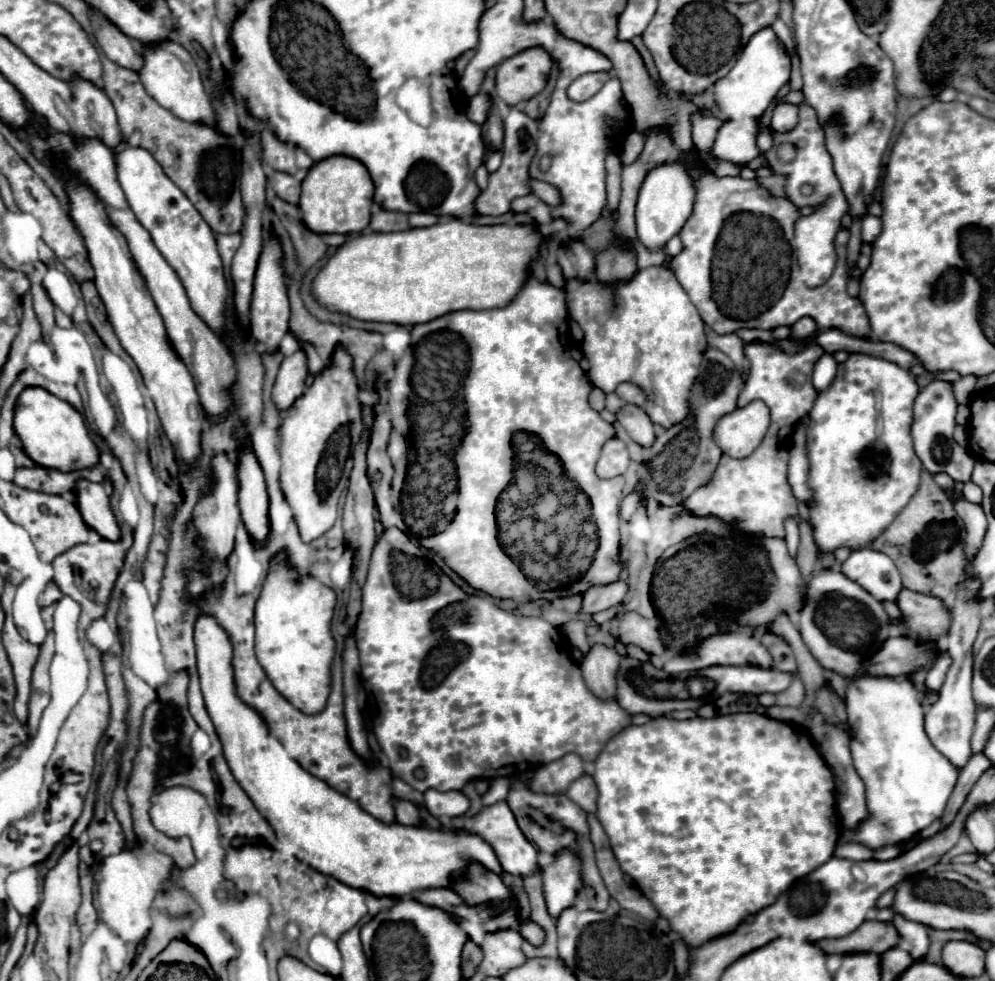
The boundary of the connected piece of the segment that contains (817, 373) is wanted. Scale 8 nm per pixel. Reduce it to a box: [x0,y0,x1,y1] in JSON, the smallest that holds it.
[812,353,836,391]

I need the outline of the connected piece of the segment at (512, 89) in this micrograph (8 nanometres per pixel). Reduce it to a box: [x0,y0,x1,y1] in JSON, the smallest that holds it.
[496,47,552,107]

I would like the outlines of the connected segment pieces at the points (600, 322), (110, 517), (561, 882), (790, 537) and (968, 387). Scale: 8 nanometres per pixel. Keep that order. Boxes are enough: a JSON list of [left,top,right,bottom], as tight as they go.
[[566,265,708,429],[76,479,120,541],[542,849,582,919],[784,517,798,557],[952,375,978,405]]

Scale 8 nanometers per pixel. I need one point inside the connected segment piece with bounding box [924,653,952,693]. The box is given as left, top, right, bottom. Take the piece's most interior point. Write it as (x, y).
(935, 678)

